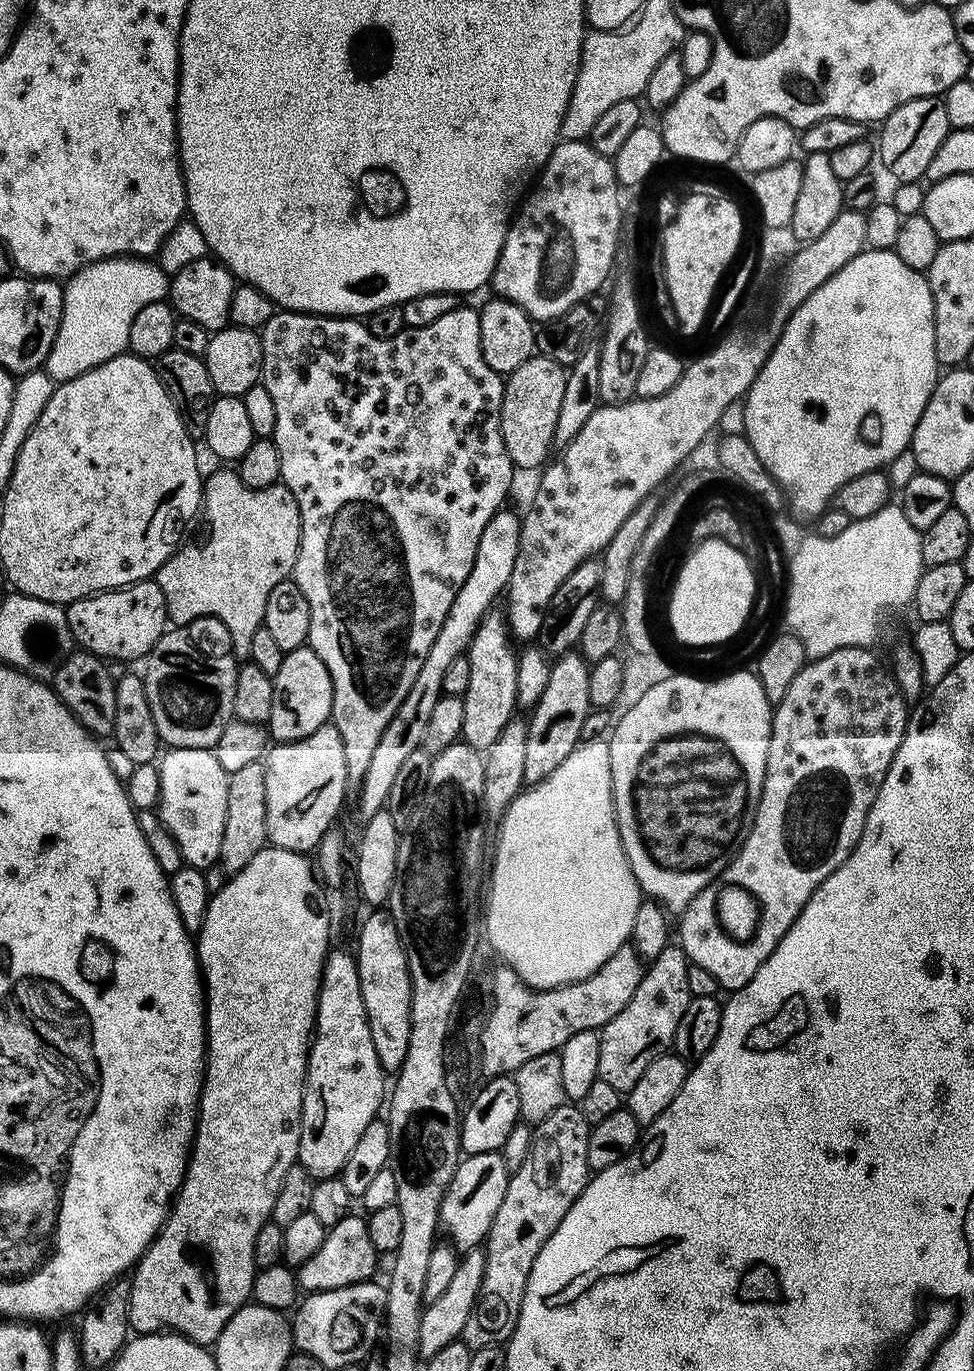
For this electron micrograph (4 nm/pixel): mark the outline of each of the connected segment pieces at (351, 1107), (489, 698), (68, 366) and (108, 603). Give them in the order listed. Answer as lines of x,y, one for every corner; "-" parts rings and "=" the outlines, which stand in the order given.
333,947
324,960
324,970
320,973
320,993
316,995
316,1020
314,1035
308,1050
308,1073
304,1079
302,1110
298,1131
298,1162
311,1174
312,1179
331,1180
339,1177
358,1143
362,1130
377,1119
379,1110
386,1100
386,1073
378,1062
378,1050
374,1050
374,1038
370,1038
370,1026
362,1002
362,990
358,982
356,958
351,951
=
493,610
478,626
472,643
468,645
466,657
470,664
470,678
462,695
464,711
460,735
463,743
477,750
486,750
498,742
498,734
514,719
516,703
517,653
508,645
510,633
505,617
=
111,256
109,260
99,260
80,269
63,285
64,313
61,329
58,330
53,348
42,367
43,371
47,372
53,382
63,382
70,378
78,378
78,374
86,374
86,370
121,355
128,346
130,322
134,322
134,314
138,314
142,306
150,306
150,302
164,300
168,296
169,283
169,273
163,272
159,263
148,258
=
152,578
76,600
67,605
66,611
73,641
83,651
112,662
133,662
139,656
147,657
169,623
164,595

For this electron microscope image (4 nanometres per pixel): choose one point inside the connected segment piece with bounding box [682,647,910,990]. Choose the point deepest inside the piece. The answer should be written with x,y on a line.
833,736

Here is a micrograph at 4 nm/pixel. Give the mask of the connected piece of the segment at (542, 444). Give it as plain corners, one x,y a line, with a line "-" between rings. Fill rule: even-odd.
539,354
522,362
518,370
507,373
500,411
500,433
506,454
510,454
517,469
540,470
545,467
549,459
548,451
554,448
554,426
558,422
558,409
562,406
562,393
565,390
565,365

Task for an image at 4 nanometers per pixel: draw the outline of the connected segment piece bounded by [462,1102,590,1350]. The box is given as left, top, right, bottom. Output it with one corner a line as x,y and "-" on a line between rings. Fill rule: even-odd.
565,1102
531,1129
529,1153
522,1168
509,1175
506,1198
494,1214
494,1222
483,1245
486,1274
474,1310
464,1327
463,1341
469,1348
504,1346
516,1329
522,1298
530,1270
546,1242
558,1230
562,1218
582,1195
590,1179
586,1162
586,1146
590,1142
590,1126
582,1118
575,1103

